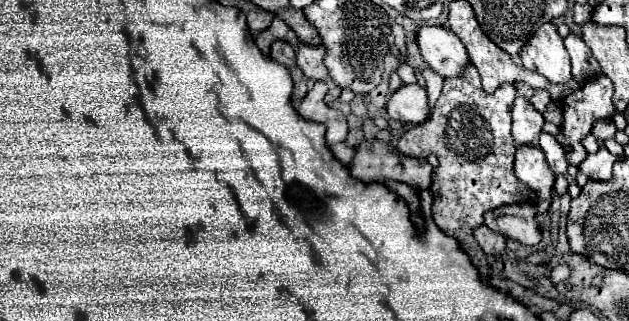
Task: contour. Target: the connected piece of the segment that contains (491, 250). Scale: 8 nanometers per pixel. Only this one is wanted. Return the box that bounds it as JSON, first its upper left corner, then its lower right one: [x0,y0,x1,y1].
[473,225,505,257]

